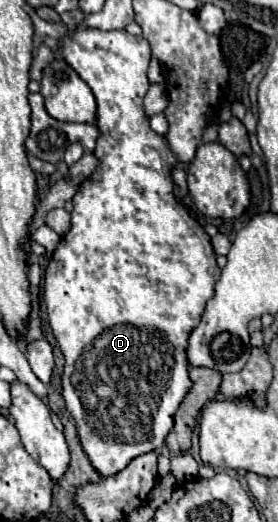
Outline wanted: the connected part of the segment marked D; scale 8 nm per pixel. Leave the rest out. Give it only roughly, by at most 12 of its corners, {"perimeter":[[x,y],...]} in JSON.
{"perimeter":[[76,28],[96,172],[44,274],[102,476],[158,450],[214,296],[142,110],[150,44]]}

